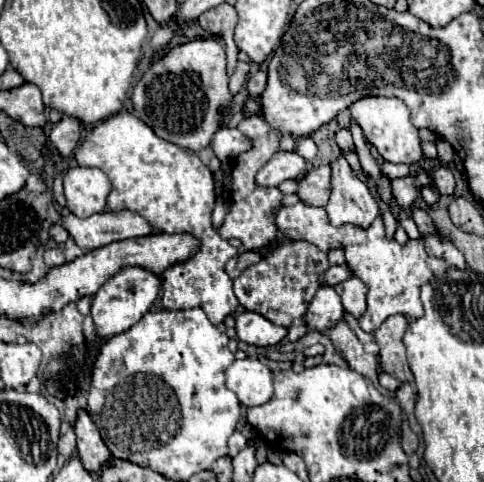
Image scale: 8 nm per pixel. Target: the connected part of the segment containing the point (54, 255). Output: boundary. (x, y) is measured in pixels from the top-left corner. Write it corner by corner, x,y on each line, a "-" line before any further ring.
52,247
52,249
44,251
44,261
48,267
56,267
56,265
62,265
66,259
64,259
64,253
60,247

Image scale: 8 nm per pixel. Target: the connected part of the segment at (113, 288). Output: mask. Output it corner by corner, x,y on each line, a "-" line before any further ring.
122,267
114,277
110,277
92,297
90,315
100,337
114,337
136,325
152,307
160,291
160,277
144,267

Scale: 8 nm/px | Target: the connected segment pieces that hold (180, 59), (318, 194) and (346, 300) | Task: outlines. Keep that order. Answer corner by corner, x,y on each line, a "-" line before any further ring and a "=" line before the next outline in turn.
196,39
172,47
162,59
152,63
136,83
132,103
138,117
152,127
158,137
190,151
208,147
234,105
228,89
224,43
218,39
=
322,165
322,167
308,171
302,179
298,179
296,195
300,197
302,203
310,207
326,207
330,191
332,191
330,177
332,177
330,165
=
350,277
342,283
338,283
336,293
342,299
342,305
348,313
352,313
354,317
360,317
366,311
366,295
368,295
368,287
358,279
358,277

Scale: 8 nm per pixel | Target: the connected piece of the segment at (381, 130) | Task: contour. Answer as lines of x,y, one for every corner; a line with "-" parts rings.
364,97
350,105
352,117
362,127
368,141
378,149
378,153
390,163
418,163
424,159
422,141
418,137
418,129
410,121
410,109
404,101
396,97

